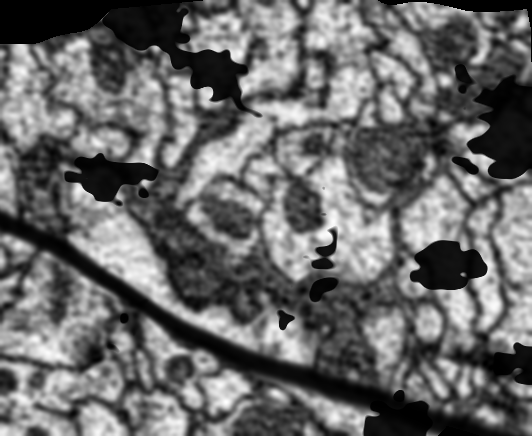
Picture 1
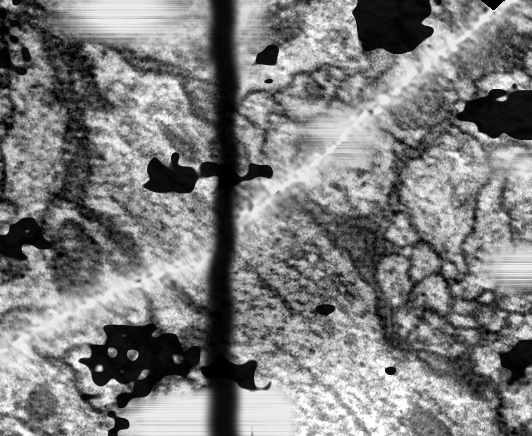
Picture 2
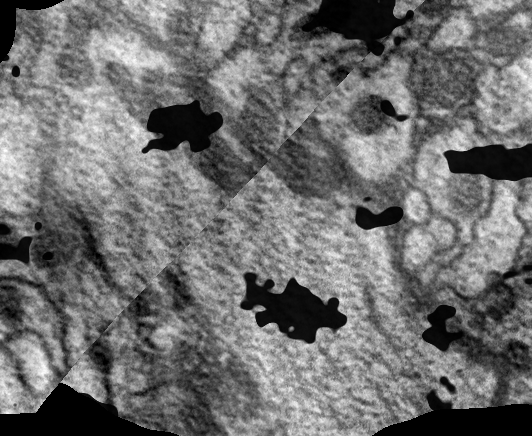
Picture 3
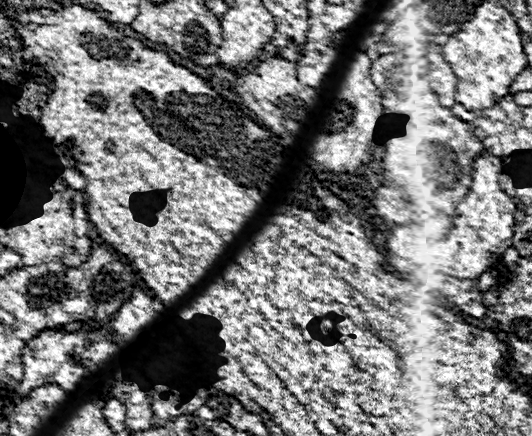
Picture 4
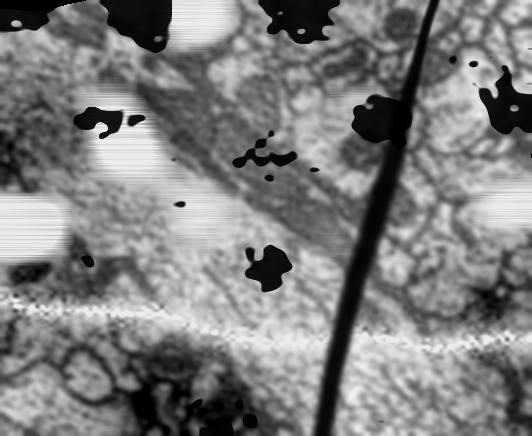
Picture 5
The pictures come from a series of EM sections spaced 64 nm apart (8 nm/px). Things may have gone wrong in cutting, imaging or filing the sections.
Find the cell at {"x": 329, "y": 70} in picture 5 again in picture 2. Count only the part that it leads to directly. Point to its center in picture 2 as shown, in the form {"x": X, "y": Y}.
{"x": 310, "y": 94}

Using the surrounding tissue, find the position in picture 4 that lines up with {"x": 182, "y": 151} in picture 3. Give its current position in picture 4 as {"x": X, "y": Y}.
{"x": 215, "y": 170}

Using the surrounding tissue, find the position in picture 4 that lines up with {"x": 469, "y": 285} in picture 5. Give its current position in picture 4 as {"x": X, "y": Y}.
{"x": 484, "y": 248}

